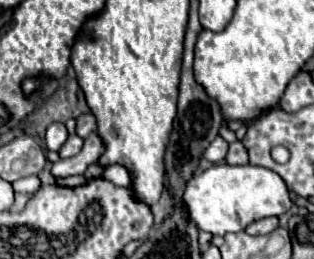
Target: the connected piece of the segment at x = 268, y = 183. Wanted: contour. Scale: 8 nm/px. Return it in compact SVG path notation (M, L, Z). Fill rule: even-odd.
M218 163L210 169L194 175L186 187L184 201L190 209L192 221L198 229L208 231L212 235L224 235L230 231L242 231L252 221L282 215L292 207L290 191L278 173L266 167L256 165L228 165Z

